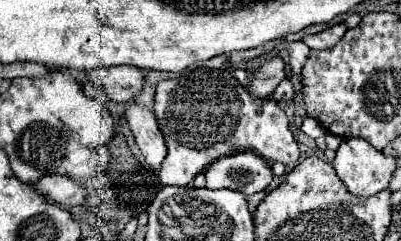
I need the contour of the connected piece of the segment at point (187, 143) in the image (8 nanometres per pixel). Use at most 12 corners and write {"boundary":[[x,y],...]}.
{"boundary":[[224,69],[158,83],[162,185],[254,151],[300,157],[286,113]]}

